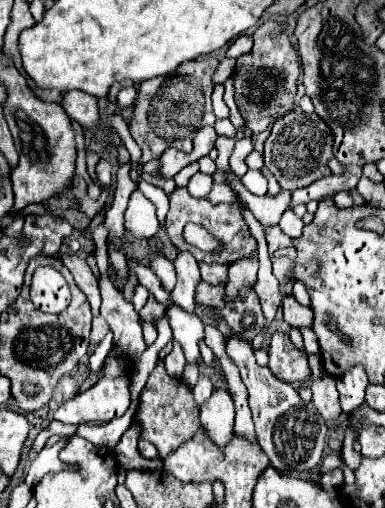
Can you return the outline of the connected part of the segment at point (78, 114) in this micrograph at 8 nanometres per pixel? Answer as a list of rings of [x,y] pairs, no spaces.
[[[70,91],[64,95],[64,111],[86,129],[100,129],[98,99],[84,91]]]

